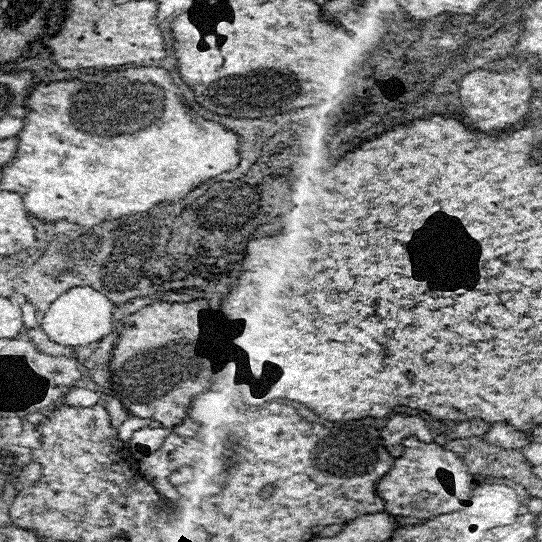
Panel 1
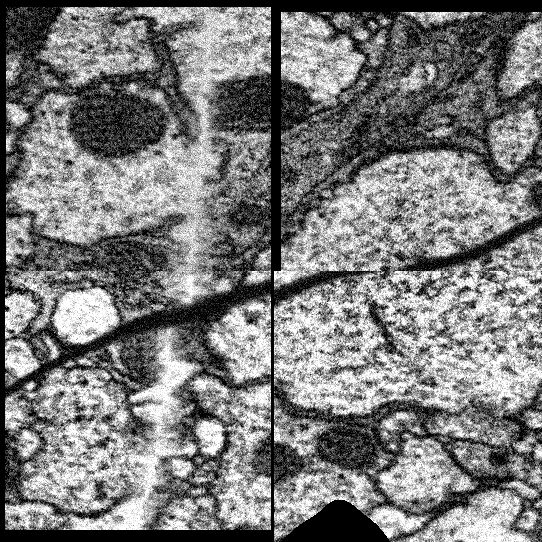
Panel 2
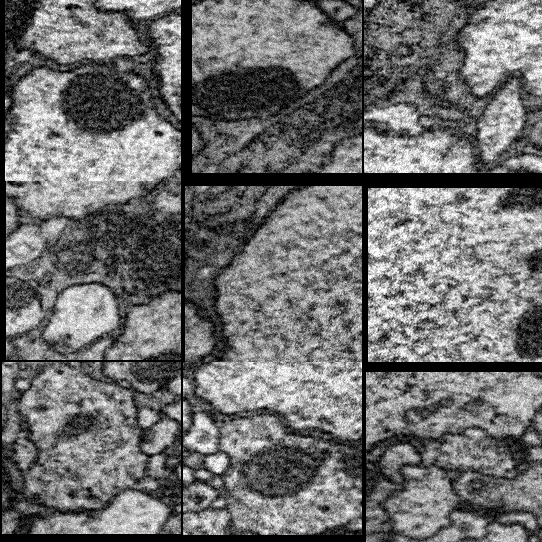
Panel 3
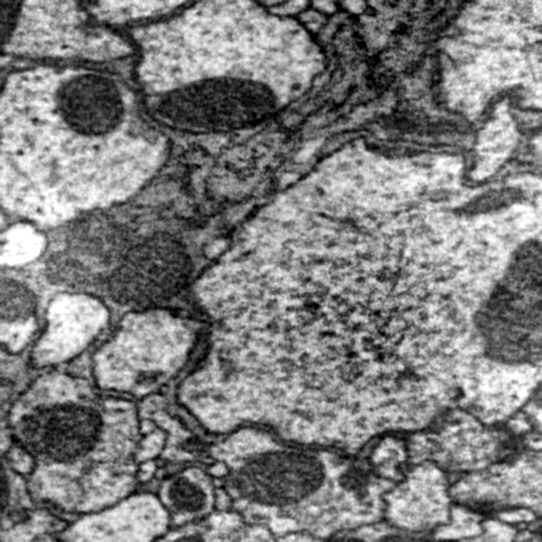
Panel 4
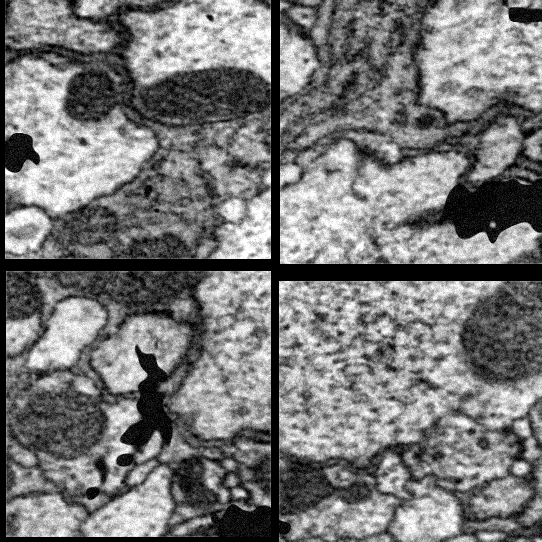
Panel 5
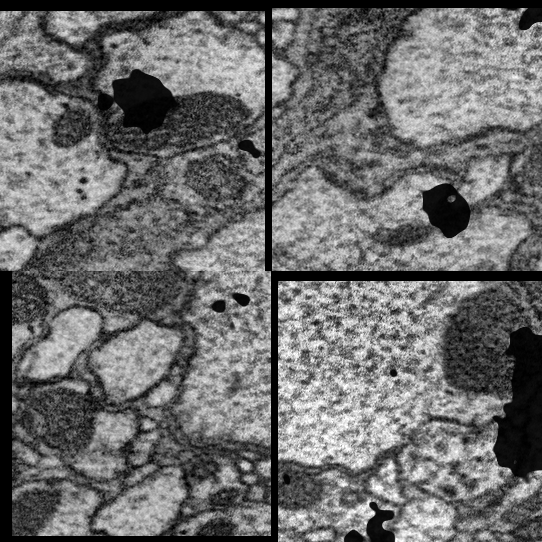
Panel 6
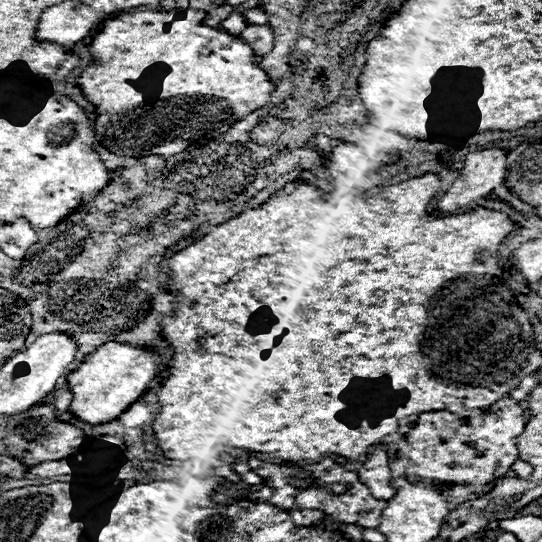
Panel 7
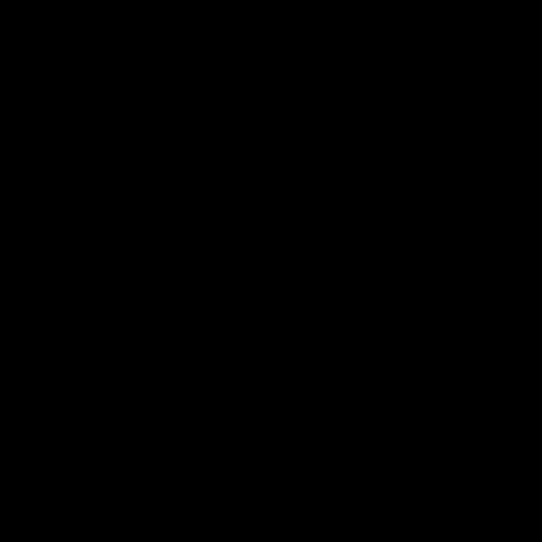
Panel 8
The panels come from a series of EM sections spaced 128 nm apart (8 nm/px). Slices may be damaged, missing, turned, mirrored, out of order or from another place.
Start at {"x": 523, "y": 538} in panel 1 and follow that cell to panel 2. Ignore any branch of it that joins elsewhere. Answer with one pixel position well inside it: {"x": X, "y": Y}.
{"x": 530, "y": 520}

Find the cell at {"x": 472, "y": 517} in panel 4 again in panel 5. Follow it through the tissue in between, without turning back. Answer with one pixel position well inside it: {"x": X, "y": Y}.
{"x": 486, "y": 539}

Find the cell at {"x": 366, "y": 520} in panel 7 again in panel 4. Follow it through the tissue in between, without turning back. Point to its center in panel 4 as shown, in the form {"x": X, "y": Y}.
{"x": 291, "y": 490}

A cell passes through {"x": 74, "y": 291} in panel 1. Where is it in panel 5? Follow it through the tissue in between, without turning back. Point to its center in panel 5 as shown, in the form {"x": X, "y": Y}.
{"x": 76, "y": 323}

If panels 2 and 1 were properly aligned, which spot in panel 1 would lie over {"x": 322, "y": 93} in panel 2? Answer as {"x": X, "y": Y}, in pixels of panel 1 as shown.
{"x": 307, "y": 86}

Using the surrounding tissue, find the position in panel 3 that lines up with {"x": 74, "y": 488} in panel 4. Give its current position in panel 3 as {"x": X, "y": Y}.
{"x": 76, "y": 480}

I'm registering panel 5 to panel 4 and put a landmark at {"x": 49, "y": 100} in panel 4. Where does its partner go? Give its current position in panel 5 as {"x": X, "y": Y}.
{"x": 53, "y": 88}

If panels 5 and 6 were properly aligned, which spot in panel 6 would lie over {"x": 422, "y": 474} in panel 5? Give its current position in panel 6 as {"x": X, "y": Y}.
{"x": 421, "y": 474}

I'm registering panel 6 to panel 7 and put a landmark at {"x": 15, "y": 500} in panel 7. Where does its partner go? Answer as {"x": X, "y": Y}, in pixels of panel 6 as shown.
{"x": 29, "y": 488}

